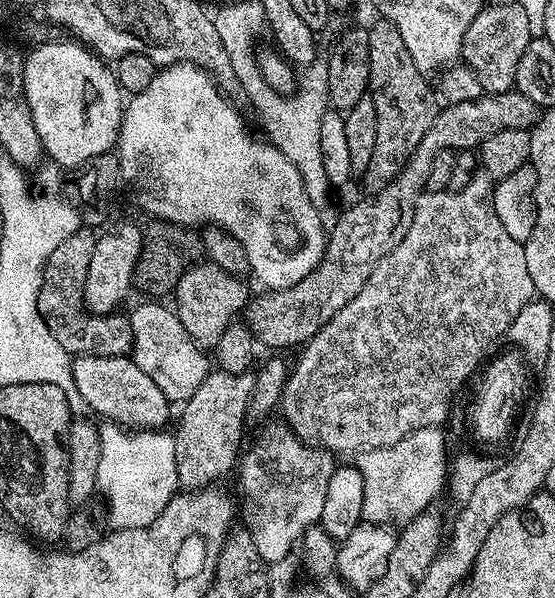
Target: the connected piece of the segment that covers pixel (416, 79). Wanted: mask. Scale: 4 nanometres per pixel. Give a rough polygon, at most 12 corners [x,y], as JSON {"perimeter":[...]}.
{"perimeter":[[398,27],[370,35],[378,139],[362,175],[385,189],[438,112]]}

